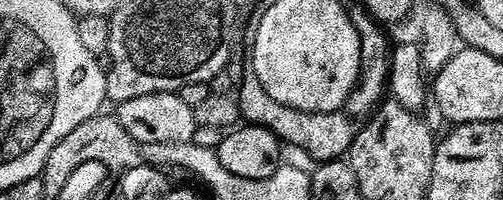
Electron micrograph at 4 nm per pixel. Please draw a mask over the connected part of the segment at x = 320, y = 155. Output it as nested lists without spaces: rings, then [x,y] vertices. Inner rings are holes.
[[[249,63],[243,64],[242,86],[240,84],[237,86],[236,98],[243,122],[272,131],[278,136],[279,141],[300,148],[315,163],[345,158],[350,148],[354,146],[359,126],[354,125],[352,118],[345,117],[345,112],[309,113],[299,109],[289,109],[284,103],[276,103],[276,99],[272,99],[272,95],[264,91],[260,79],[256,79],[256,67],[252,67]]]

